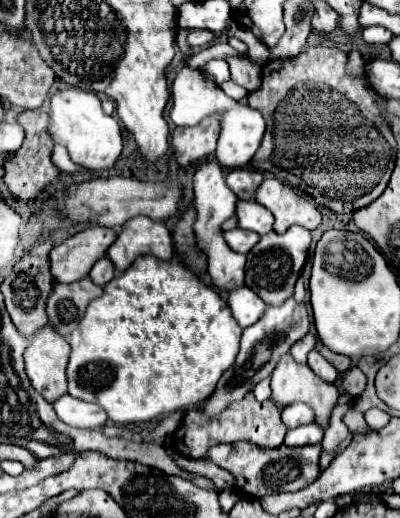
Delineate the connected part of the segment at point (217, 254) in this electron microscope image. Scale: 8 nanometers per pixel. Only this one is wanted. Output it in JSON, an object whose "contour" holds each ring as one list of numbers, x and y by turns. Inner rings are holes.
{"contour":[[207,161,201,165,201,169,195,173,195,209,197,209,197,221,195,221,195,233,199,237,199,247,209,257,209,275,217,289,233,291,243,285,245,277,245,255,235,253,229,249,221,235,221,223,235,215,235,203,237,195,227,187,221,167,215,161]]}

